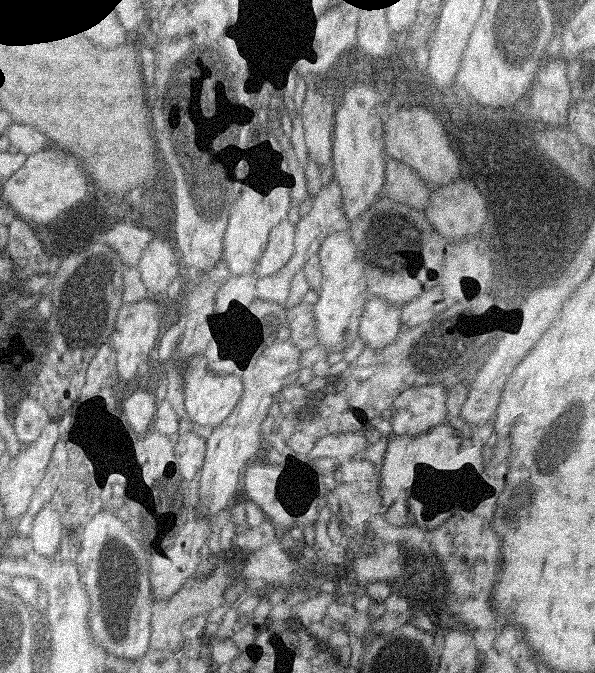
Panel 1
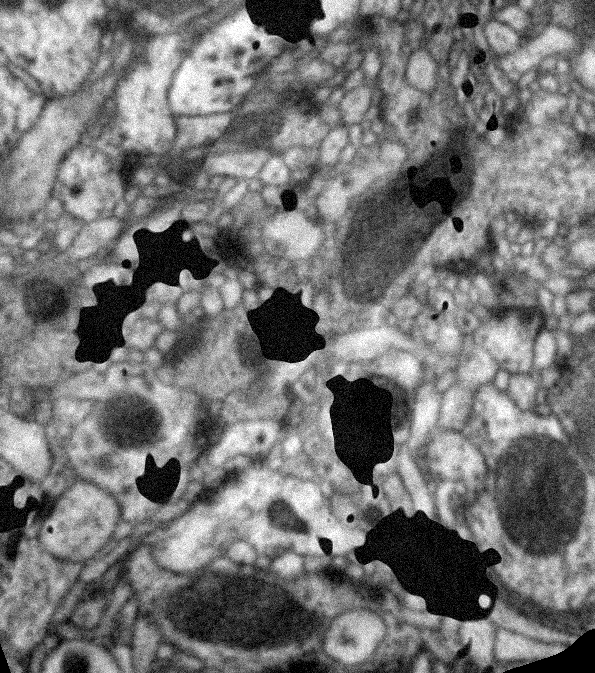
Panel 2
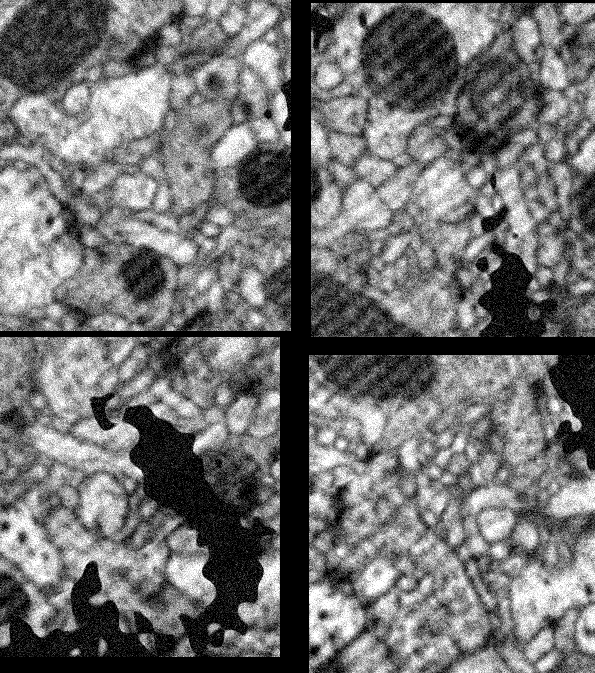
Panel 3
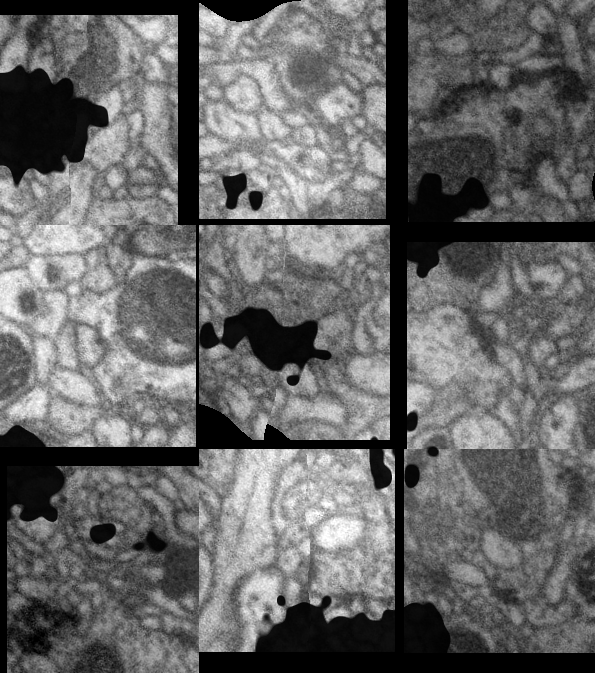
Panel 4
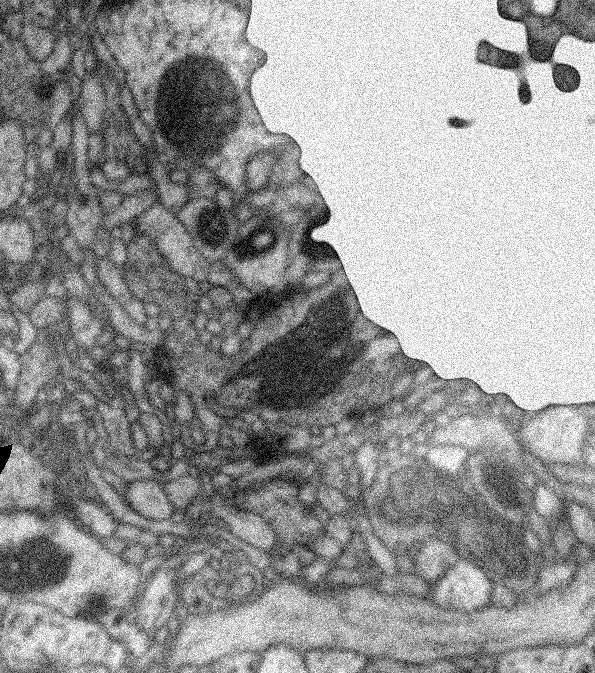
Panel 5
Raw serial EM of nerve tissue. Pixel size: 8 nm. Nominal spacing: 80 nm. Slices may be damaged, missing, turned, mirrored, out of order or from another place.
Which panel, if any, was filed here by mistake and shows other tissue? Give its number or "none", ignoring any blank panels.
1

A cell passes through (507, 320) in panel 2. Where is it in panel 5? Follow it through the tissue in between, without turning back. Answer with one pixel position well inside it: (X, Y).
(174, 243)

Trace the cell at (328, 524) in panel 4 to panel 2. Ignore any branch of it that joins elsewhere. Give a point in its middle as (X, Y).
(383, 1)

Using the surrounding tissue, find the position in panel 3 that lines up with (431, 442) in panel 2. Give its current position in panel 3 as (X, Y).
(322, 135)

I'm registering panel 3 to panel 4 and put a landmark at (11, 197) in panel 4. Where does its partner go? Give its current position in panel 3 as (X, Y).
(99, 497)

